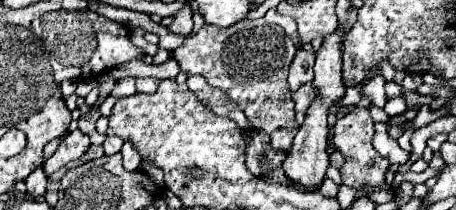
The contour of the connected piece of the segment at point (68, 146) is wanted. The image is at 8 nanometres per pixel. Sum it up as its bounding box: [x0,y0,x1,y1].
[42,130,90,176]

